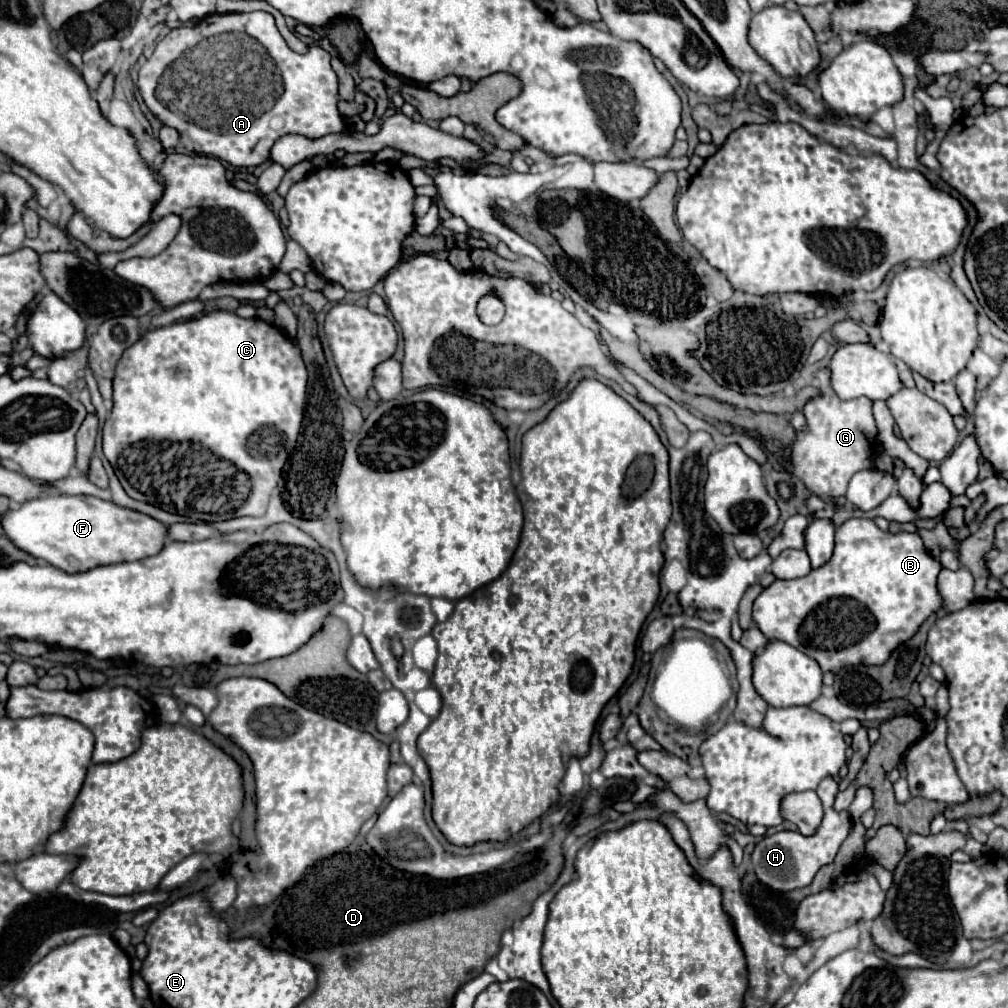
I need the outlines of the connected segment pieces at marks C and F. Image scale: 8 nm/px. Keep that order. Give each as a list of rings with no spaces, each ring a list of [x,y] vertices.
[[[215,309],[211,313],[197,317],[197,319],[189,319],[189,321],[173,323],[167,327],[151,329],[151,331],[143,333],[137,339],[137,343],[131,345],[123,353],[123,357],[117,363],[115,377],[113,377],[113,409],[111,409],[109,419],[103,425],[103,453],[105,453],[107,461],[113,465],[113,471],[115,471],[115,475],[117,475],[117,479],[119,479],[127,495],[135,500],[153,504],[163,511],[169,511],[169,513],[191,517],[195,521],[205,521],[205,523],[233,519],[231,515],[235,515],[235,517],[243,517],[243,515],[257,517],[257,515],[263,515],[263,509],[269,501],[269,495],[281,479],[281,469],[283,469],[285,461],[289,459],[291,451],[295,449],[297,435],[299,435],[301,421],[303,421],[305,391],[307,391],[307,369],[305,369],[305,363],[301,357],[301,349],[295,345],[293,339],[287,339],[283,335],[283,331],[279,331],[275,325],[265,323],[257,317],[245,319],[233,311]]]
[[[41,495],[1,519],[7,537],[29,555],[65,573],[81,573],[99,565],[137,561],[157,555],[167,541],[167,525],[151,515],[119,507],[113,501],[87,495]]]

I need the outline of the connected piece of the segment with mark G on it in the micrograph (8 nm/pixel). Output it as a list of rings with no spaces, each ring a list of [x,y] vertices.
[[[821,369],[817,373],[821,381],[821,397],[811,399],[803,407],[807,419],[807,433],[799,433],[793,447],[793,473],[815,493],[841,497],[847,491],[847,483],[853,473],[867,469],[871,461],[867,459],[867,447],[875,439],[875,421],[871,413],[871,401],[859,397],[853,401],[841,401],[829,385],[829,371]]]

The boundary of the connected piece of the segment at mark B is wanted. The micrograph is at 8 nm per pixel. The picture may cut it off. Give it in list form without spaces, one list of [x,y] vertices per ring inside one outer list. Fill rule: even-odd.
[[[847,519],[843,525],[839,525],[835,529],[835,549],[833,549],[831,559],[825,565],[813,569],[809,575],[805,575],[801,579],[777,579],[767,589],[761,591],[761,595],[753,603],[753,623],[761,629],[761,633],[767,639],[785,641],[785,643],[793,645],[795,649],[799,649],[801,653],[815,659],[823,673],[827,673],[827,671],[839,673],[847,665],[861,665],[861,663],[863,665],[883,665],[901,643],[905,643],[907,639],[911,639],[911,635],[917,633],[917,629],[927,621],[929,615],[937,613],[943,607],[943,597],[937,589],[939,573],[941,573],[941,563],[925,549],[925,545],[923,545],[923,541],[917,533],[897,533],[897,535],[893,535],[889,531],[881,531],[875,525],[875,521],[871,521],[871,519]]]

